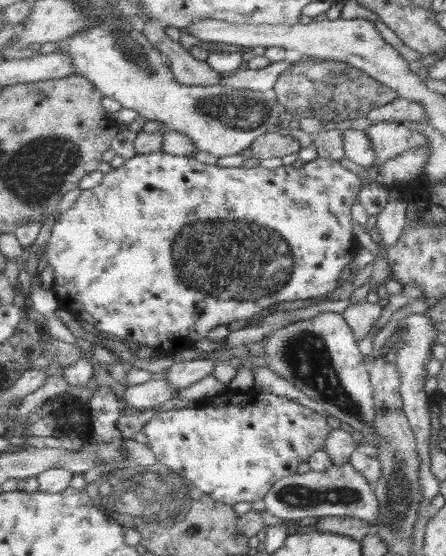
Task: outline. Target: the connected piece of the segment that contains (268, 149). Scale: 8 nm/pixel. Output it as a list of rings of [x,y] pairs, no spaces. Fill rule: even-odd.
[[[271,131],[261,135],[251,147],[252,156],[259,160],[285,157],[291,153],[299,153],[299,149],[301,149],[301,142],[297,139]]]

